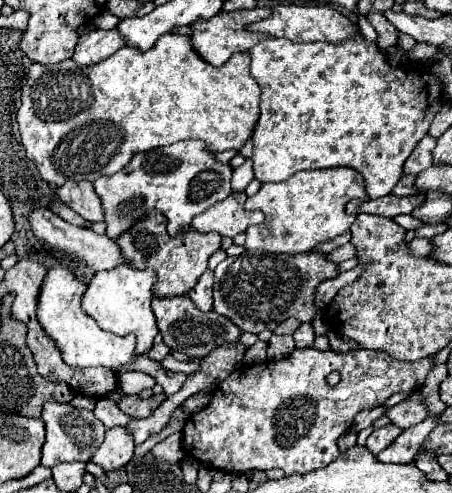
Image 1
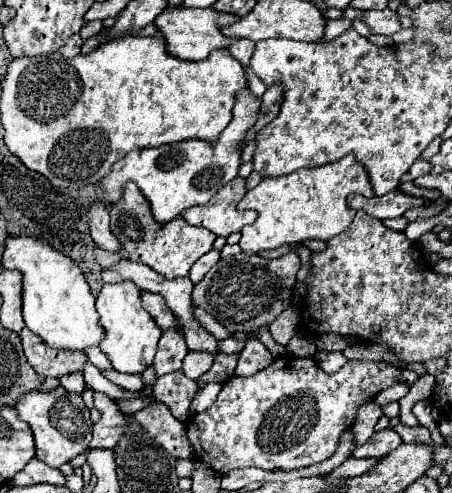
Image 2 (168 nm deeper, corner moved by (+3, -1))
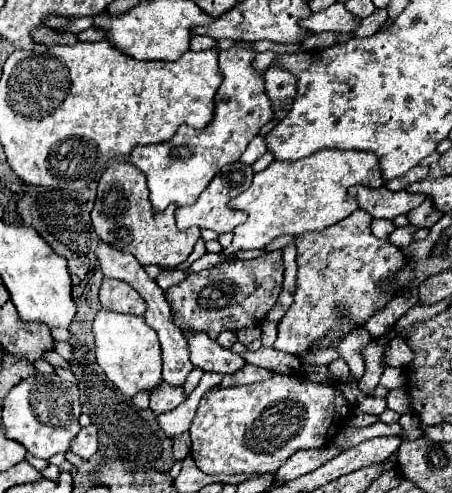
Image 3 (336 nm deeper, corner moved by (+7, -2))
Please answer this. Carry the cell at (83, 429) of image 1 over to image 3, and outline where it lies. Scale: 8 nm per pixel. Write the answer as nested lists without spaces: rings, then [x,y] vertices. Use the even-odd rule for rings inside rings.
[[[40,374],[44,378],[24,380],[10,390],[2,402],[2,418],[8,438],[20,442],[36,458],[52,458],[54,454],[68,452],[72,438],[80,432],[80,392],[74,384],[64,382],[60,376]]]

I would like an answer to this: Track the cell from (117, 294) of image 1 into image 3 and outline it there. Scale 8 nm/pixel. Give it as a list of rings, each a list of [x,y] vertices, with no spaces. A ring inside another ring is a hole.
[[[100,308],[94,318],[92,332],[96,338],[96,360],[124,396],[132,398],[140,390],[154,390],[162,382],[162,356],[158,336],[142,316]]]

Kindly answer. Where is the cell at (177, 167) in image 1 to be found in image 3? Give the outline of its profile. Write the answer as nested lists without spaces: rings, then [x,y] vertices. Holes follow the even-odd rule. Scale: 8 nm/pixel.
[[[238,44],[228,50],[220,50],[220,70],[224,74],[224,82],[216,92],[214,120],[204,130],[180,126],[172,140],[136,146],[132,150],[128,162],[146,174],[150,202],[156,212],[164,212],[170,204],[194,204],[208,188],[212,178],[220,174],[224,166],[240,160],[248,142],[268,120],[274,118],[272,104],[264,92],[264,78],[250,66],[254,54],[256,52],[250,48],[250,44]]]

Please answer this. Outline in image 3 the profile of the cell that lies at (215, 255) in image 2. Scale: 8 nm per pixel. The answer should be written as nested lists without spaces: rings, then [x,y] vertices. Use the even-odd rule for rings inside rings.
[[[176,268],[176,270],[166,270],[166,272],[160,272],[158,274],[158,278],[156,278],[156,284],[162,288],[162,290],[168,290],[170,286],[176,286],[176,284],[180,284],[184,278],[188,278],[188,272],[186,270],[180,270],[180,268]]]

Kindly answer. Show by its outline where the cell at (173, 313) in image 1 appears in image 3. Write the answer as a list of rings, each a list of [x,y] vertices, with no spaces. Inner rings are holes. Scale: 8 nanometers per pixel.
[[[104,278],[102,280],[100,302],[108,310],[138,314],[138,316],[142,316],[144,310],[146,310],[144,300],[136,294],[136,290],[132,290],[132,286],[128,286],[126,282],[114,280],[114,278]]]

